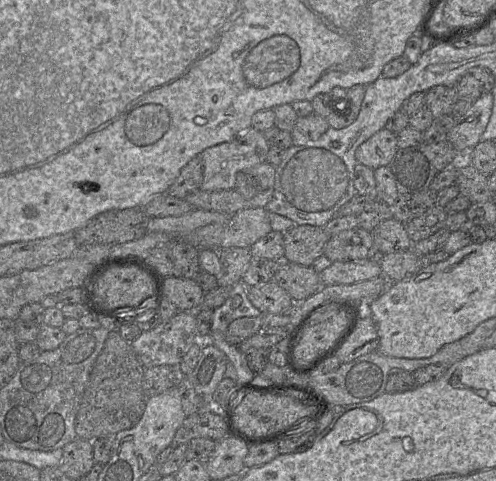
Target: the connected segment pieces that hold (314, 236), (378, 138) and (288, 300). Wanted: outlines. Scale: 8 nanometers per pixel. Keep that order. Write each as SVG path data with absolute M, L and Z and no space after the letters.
M296 225L284 234L284 260L312 266L324 254L330 235L324 227Z
M383 128L356 149L355 157L357 163L374 170L382 166L389 166L397 150L397 134Z
M274 280L249 287L248 298L262 314L281 314L294 303L288 292Z

